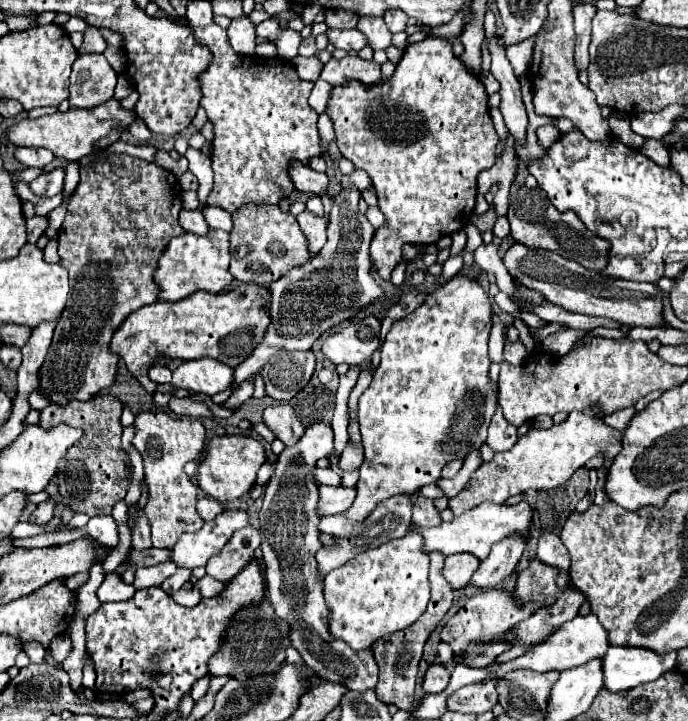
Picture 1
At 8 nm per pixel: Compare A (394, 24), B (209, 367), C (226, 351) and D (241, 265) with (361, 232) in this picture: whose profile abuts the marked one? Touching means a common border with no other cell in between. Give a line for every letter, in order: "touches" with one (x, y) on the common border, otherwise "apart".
A: apart
B: touches (233, 378)
C: touches (266, 330)
D: touches (292, 268)

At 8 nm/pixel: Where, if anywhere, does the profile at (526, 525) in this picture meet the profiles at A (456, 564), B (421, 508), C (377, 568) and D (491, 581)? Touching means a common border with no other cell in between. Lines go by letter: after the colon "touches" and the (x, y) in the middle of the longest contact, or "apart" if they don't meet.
A: touches (464, 552)
B: touches (430, 526)
C: touches (423, 540)
D: touches (500, 541)

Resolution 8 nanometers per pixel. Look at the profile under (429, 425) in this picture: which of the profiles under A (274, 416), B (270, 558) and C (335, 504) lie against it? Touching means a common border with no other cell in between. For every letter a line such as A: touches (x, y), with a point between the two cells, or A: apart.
A: apart
B: touches (318, 525)
C: touches (345, 509)

